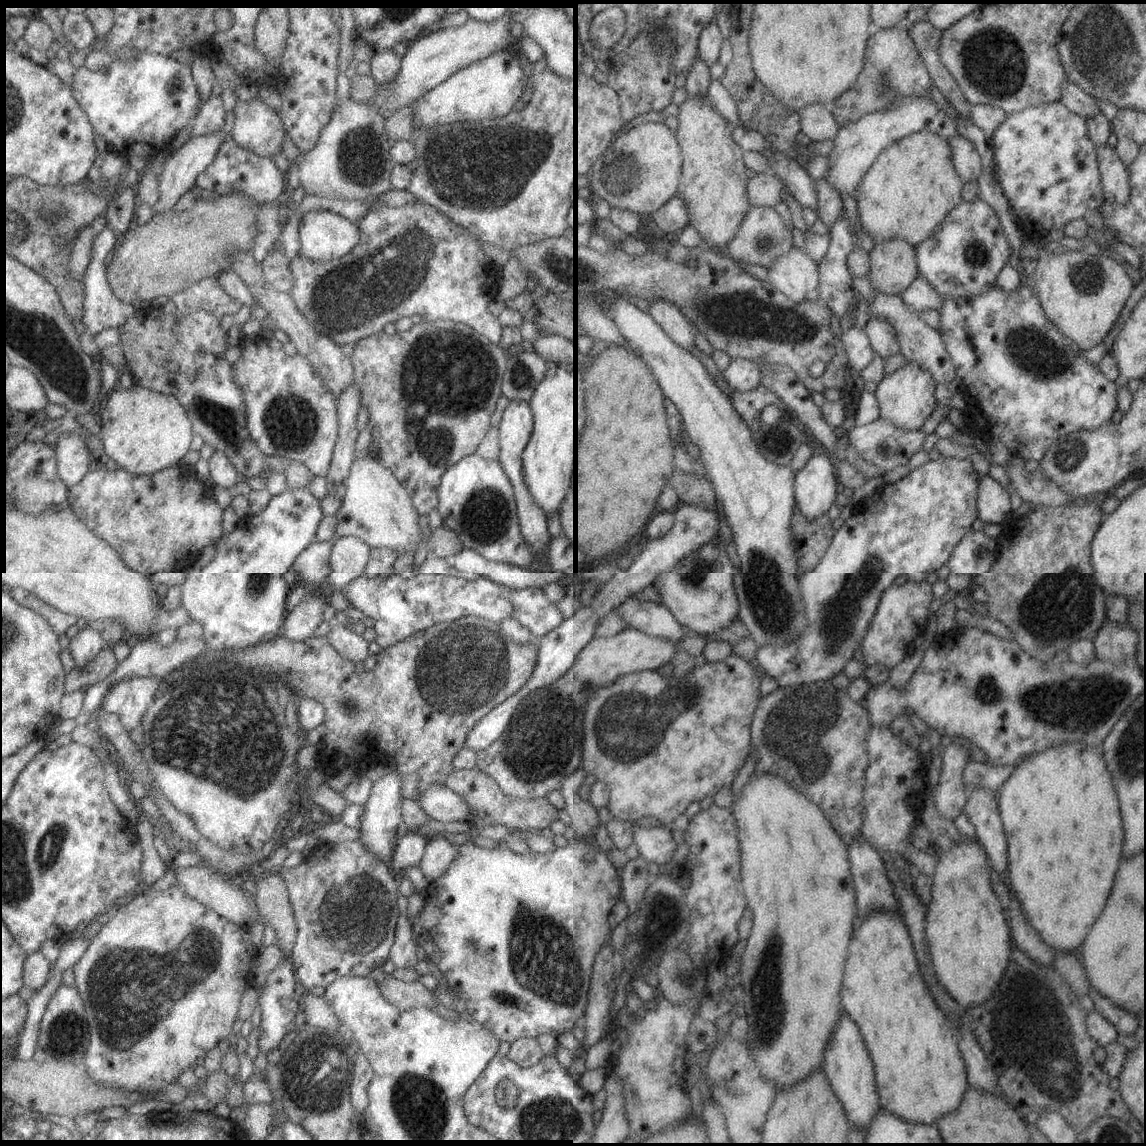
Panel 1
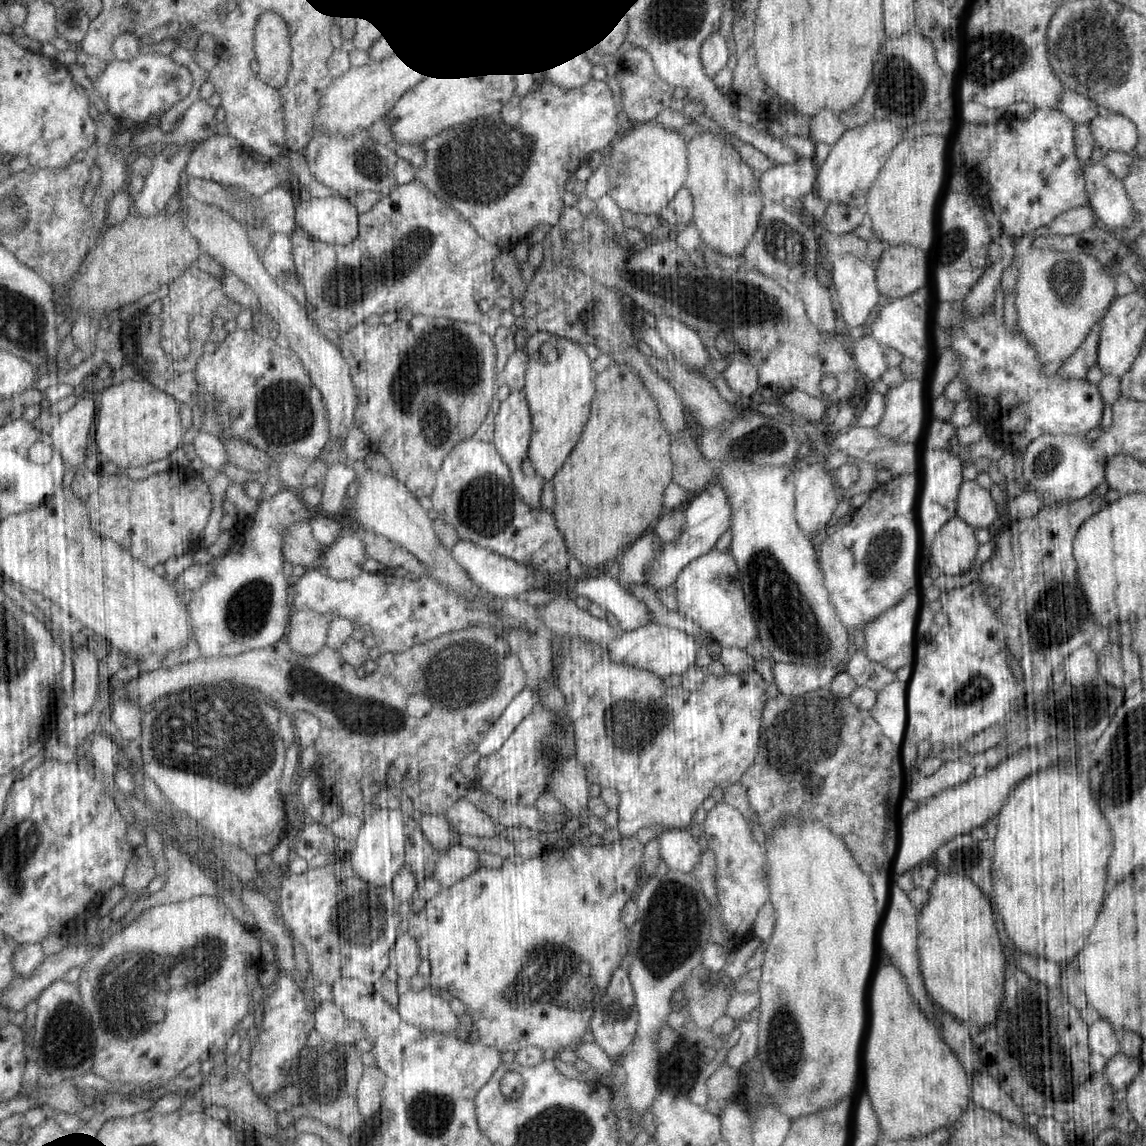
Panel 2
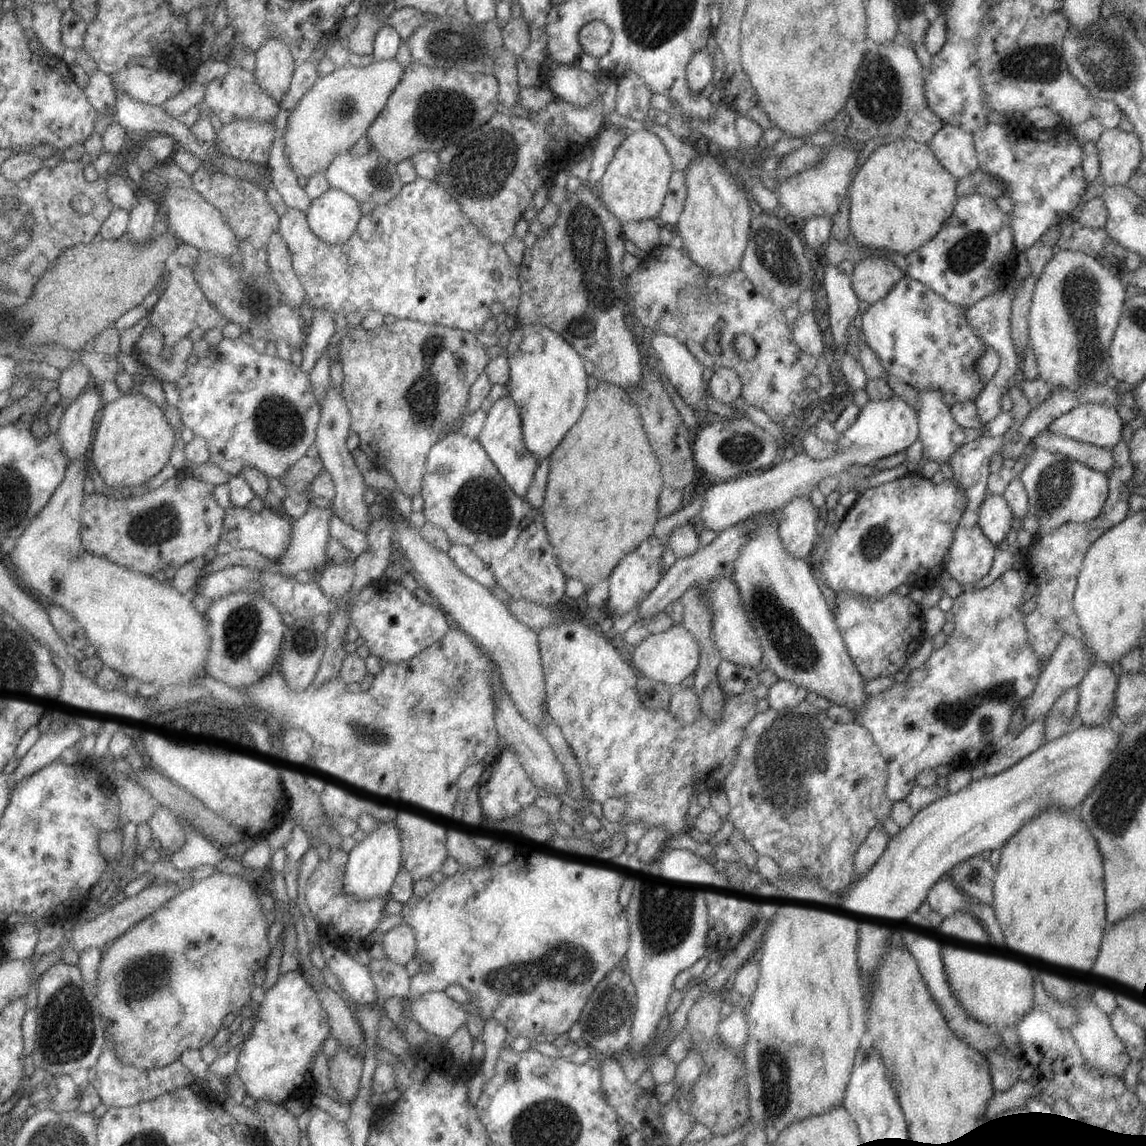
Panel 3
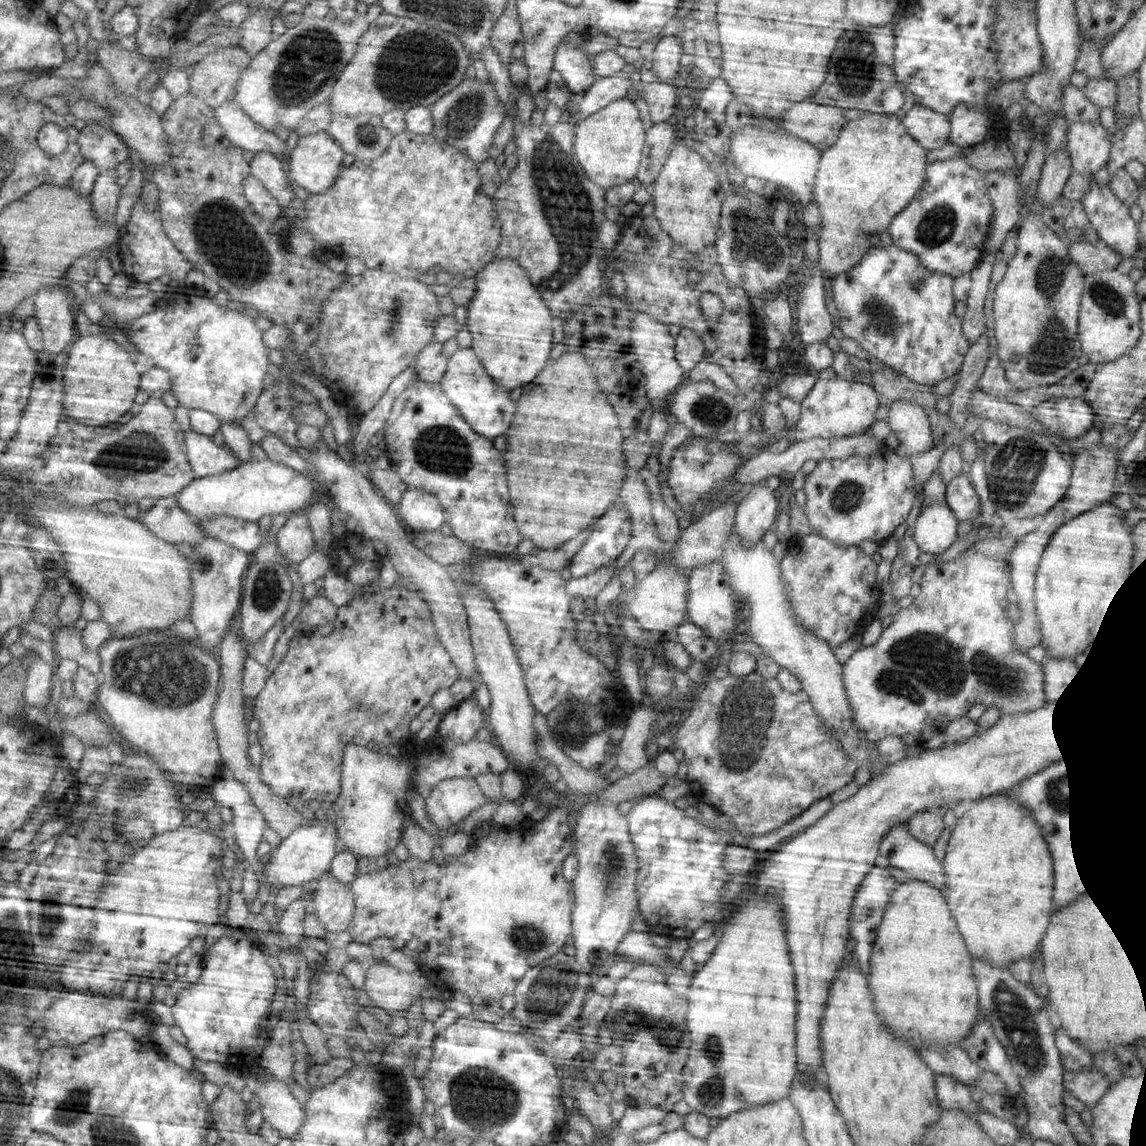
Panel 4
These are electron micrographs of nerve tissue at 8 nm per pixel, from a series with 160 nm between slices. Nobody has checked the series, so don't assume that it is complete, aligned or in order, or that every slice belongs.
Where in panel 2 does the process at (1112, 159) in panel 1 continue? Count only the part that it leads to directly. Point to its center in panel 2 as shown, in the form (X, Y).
(1105, 194)

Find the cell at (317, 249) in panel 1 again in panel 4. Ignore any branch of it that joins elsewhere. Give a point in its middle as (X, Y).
(315, 164)

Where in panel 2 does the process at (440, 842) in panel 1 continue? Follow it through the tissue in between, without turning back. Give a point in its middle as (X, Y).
(458, 862)

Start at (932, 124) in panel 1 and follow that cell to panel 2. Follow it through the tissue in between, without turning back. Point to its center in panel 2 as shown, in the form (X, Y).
(856, 158)

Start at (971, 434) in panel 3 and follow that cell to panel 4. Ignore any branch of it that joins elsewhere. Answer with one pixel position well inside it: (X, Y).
(914, 435)

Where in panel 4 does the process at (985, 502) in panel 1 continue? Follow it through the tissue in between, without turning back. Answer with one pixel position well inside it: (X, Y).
(960, 494)

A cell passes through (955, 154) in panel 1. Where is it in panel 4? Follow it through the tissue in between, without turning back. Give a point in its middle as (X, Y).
(930, 131)

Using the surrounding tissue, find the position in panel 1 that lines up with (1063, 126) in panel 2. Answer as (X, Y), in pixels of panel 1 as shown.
(1080, 131)

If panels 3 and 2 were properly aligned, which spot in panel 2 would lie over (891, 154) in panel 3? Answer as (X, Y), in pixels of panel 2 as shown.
(909, 154)

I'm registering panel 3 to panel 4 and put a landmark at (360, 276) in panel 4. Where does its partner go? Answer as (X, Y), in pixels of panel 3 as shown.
(392, 328)

